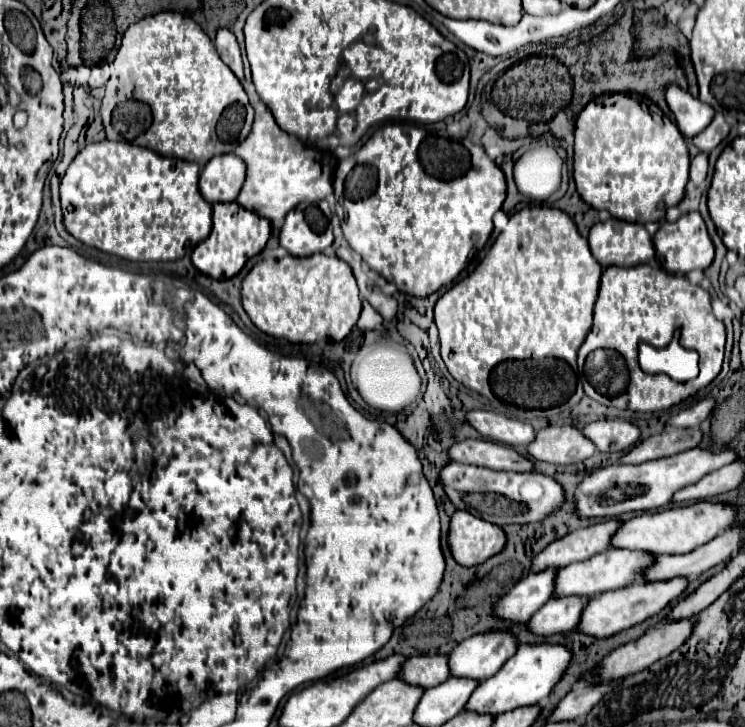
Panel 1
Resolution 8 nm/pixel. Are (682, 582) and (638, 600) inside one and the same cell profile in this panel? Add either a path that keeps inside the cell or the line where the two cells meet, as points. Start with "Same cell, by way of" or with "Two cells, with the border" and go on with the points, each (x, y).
Same cell, by way of (659, 592)

